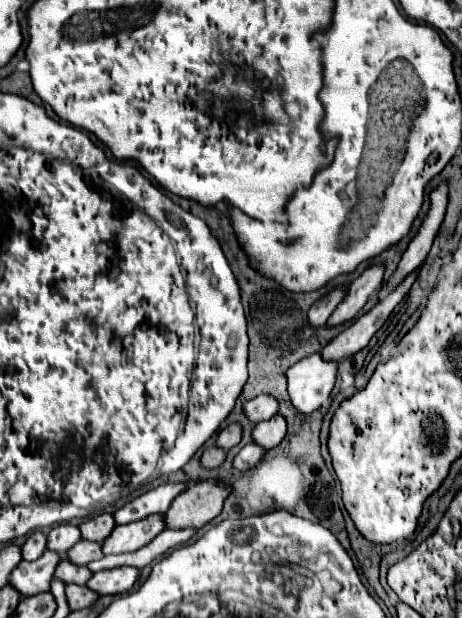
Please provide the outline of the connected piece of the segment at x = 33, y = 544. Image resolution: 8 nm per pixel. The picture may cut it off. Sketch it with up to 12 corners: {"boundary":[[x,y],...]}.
{"boundary":[[33,532],[21,550],[23,560],[37,560],[47,550],[47,536]]}

